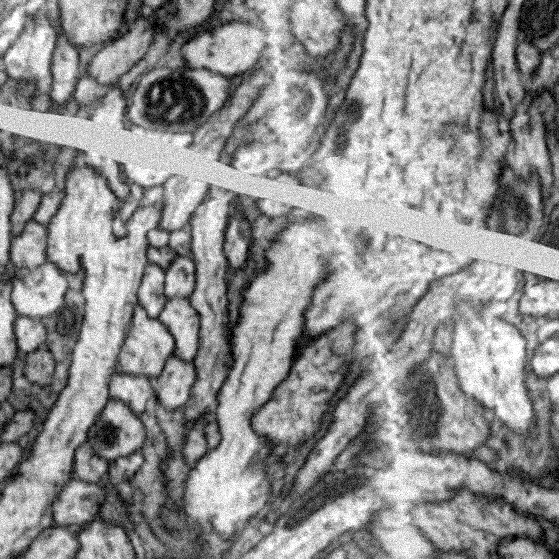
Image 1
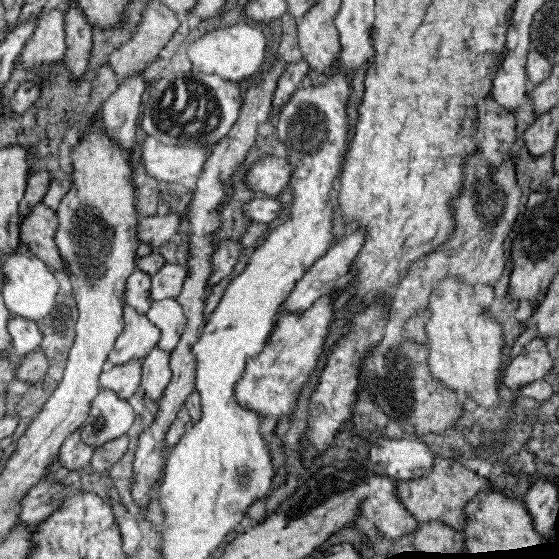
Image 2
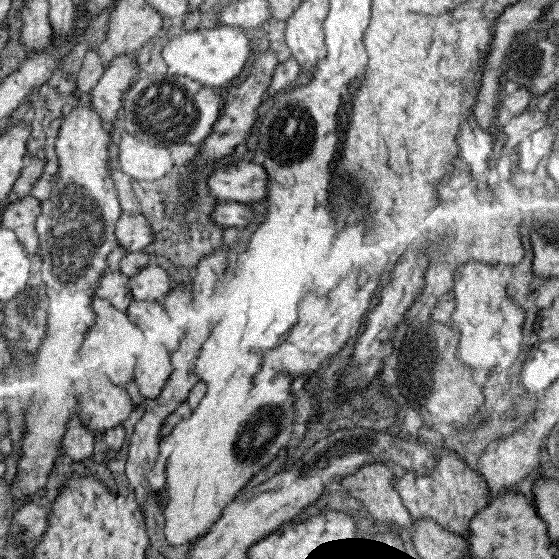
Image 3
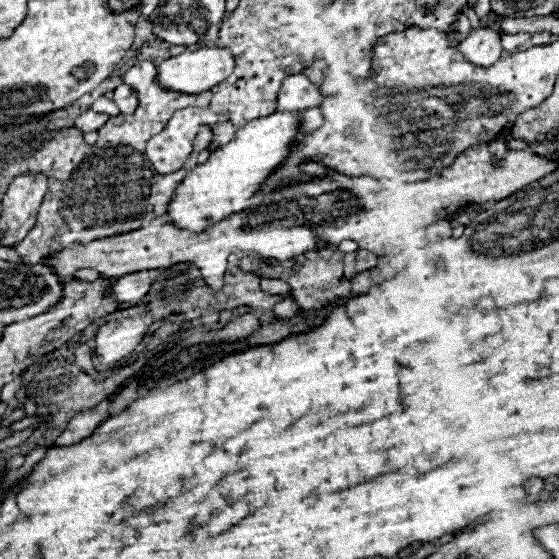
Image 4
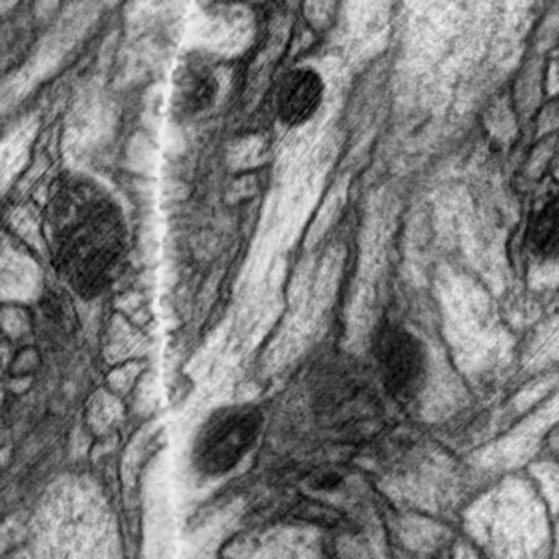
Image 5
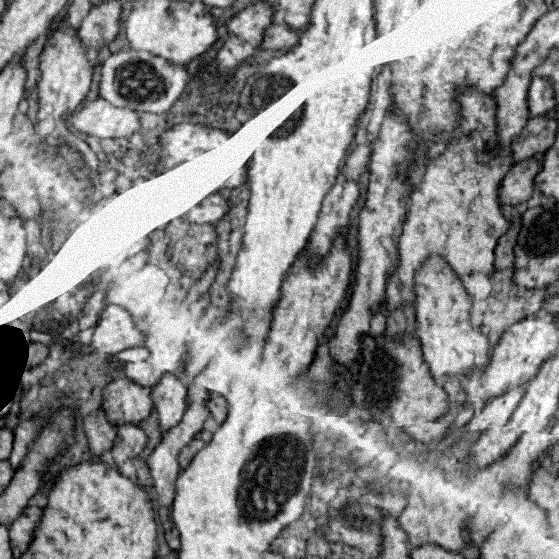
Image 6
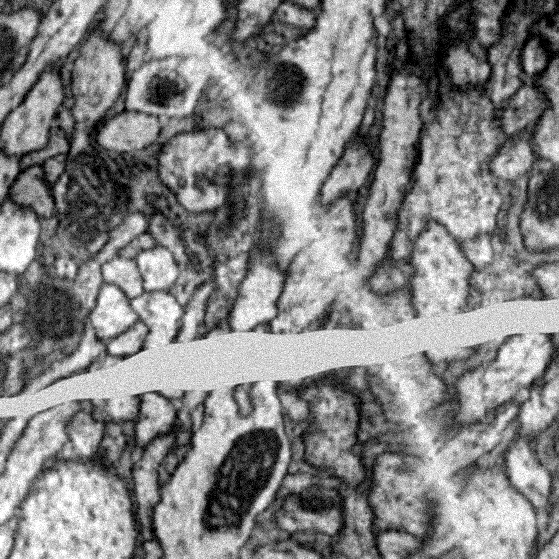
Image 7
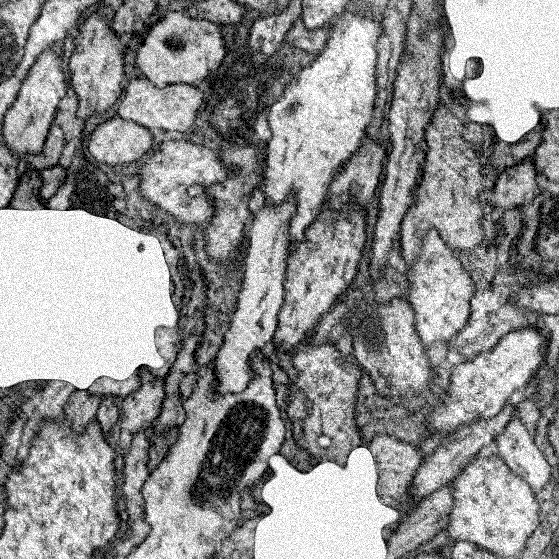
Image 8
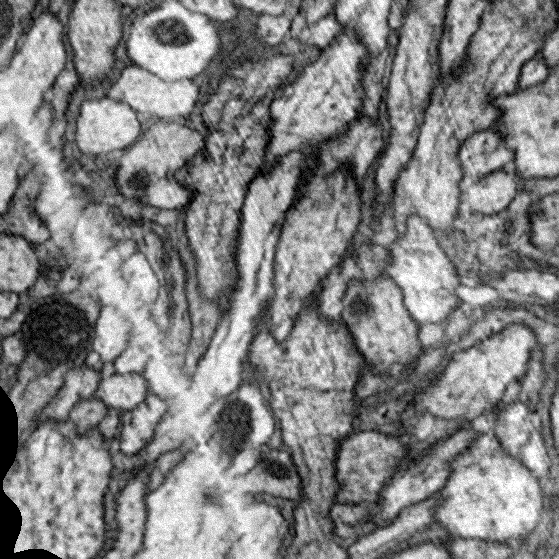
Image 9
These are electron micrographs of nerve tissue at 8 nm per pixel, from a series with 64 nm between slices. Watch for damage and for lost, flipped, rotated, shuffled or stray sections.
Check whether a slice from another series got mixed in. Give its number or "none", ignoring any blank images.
4

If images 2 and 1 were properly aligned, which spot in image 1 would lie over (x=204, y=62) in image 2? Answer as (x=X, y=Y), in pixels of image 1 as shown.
(x=186, y=59)

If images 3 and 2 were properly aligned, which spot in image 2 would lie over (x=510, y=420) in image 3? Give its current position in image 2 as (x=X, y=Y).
(x=488, y=417)

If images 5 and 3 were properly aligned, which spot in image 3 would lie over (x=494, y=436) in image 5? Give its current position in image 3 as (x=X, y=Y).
(x=496, y=436)

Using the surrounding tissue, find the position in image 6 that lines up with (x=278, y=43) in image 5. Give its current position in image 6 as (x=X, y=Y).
(x=247, y=46)

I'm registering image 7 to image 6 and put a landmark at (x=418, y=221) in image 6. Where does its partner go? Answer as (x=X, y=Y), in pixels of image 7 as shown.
(x=423, y=196)

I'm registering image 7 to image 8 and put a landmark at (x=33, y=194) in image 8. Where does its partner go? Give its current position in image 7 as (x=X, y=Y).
(x=33, y=179)

